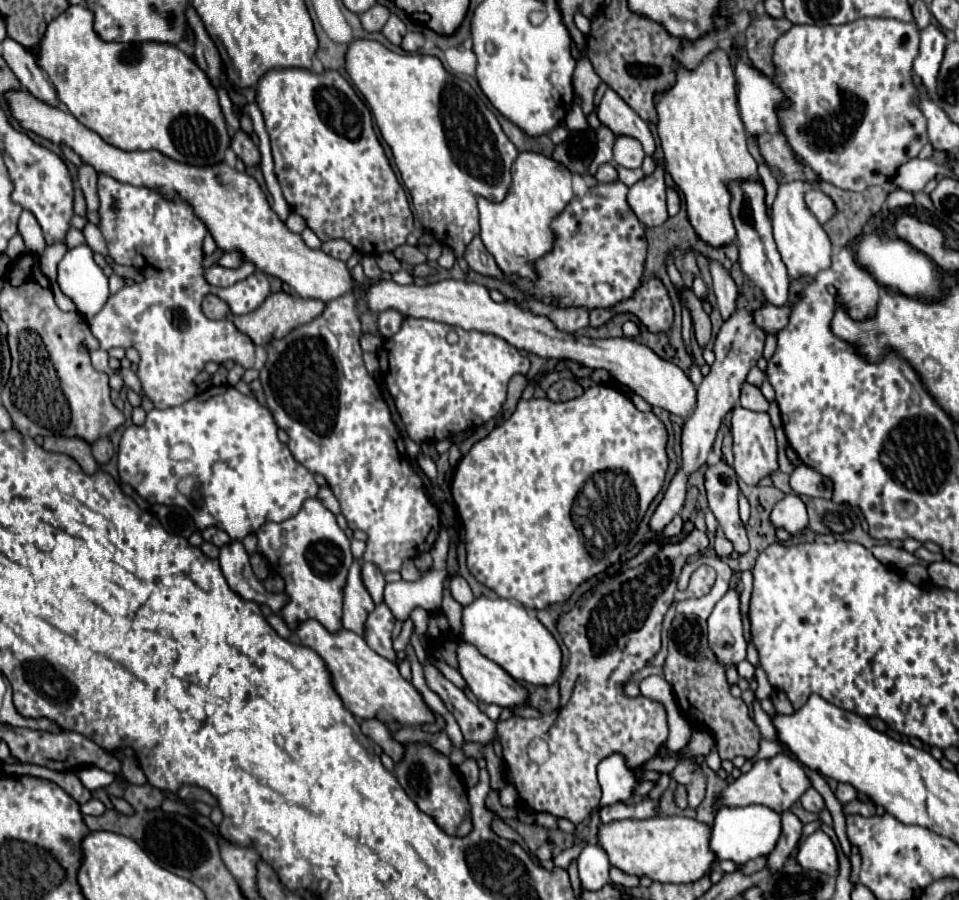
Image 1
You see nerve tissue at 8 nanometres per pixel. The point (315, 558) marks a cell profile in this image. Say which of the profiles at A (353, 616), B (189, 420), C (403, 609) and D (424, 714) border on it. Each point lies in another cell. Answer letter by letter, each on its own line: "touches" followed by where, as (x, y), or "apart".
A: touches (343, 593)
B: touches (286, 519)
C: apart
D: touches (321, 625)

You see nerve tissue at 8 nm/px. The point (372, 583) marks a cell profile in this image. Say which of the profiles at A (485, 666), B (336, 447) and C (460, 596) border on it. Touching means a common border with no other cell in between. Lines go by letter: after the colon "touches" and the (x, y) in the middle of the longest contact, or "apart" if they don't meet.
A: apart
B: touches (375, 565)
C: apart

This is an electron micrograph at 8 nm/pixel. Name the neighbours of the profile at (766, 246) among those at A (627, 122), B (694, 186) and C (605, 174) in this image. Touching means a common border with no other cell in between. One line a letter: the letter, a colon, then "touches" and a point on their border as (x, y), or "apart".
A: apart
B: touches (731, 202)
C: apart

